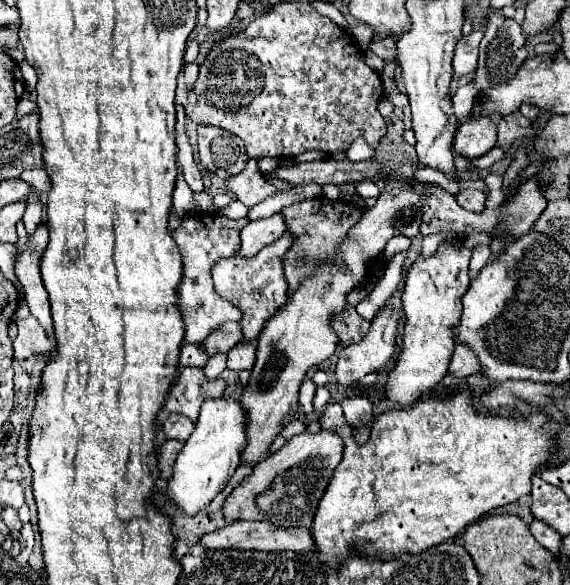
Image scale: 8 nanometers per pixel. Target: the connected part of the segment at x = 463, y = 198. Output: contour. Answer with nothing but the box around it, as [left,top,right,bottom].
[454,190,486,212]

